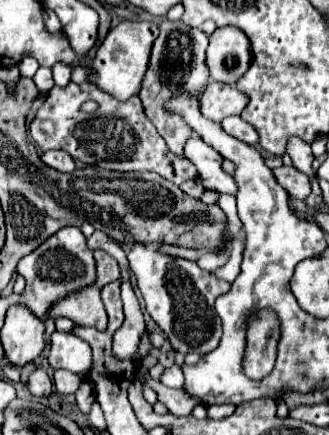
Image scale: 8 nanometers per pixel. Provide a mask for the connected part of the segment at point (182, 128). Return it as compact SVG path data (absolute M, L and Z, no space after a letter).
M164 18L160 24L160 34L152 46L152 56L150 56L150 64L146 70L146 76L142 80L142 88L140 88L140 100L144 104L144 112L148 116L148 120L156 126L158 134L166 140L166 146L174 152L174 154L182 154L184 142L190 138L192 128L176 114L170 114L166 110L166 102L170 102L172 98L180 96L180 94L196 94L202 92L204 86L208 84L208 68L204 62L204 52L208 46L208 36L200 30L200 28L192 28L188 24L184 24L182 20L168 20Z

